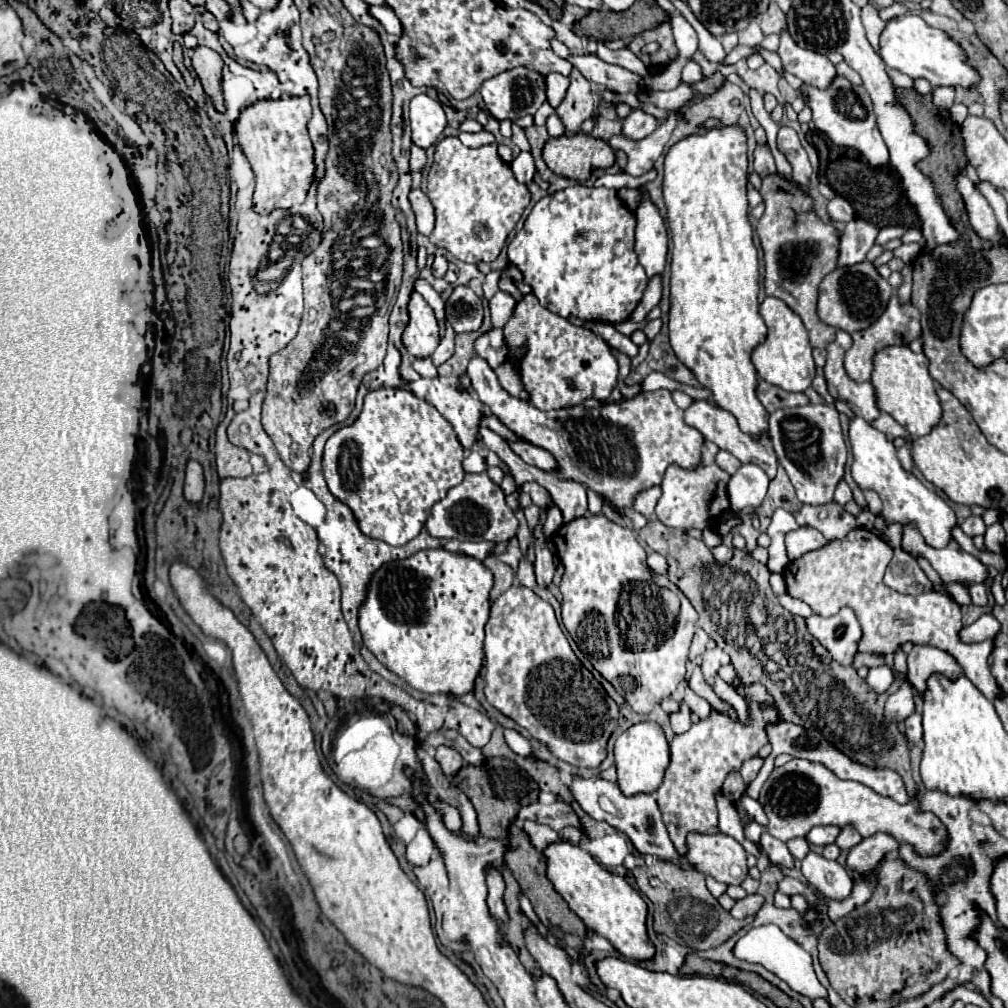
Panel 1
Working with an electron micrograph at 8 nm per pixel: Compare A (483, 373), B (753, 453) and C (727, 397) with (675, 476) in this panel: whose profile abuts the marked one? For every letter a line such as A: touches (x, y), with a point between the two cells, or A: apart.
A: touches (683, 466)
B: touches (712, 442)
C: apart

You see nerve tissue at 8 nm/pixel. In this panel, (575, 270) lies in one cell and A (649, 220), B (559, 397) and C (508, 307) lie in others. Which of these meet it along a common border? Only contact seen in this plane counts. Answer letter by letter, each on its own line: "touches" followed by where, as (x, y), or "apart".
A: touches (634, 248)
B: touches (546, 307)
C: apart

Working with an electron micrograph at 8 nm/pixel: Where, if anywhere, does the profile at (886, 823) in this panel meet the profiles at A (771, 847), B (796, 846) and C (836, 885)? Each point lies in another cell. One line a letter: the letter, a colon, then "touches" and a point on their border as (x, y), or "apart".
A: touches (774, 836)
B: touches (794, 838)
C: apart

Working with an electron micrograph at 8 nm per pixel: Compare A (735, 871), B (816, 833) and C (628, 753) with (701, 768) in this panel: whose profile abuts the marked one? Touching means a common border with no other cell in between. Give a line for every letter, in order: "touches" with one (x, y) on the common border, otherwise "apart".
A: touches (696, 832)
B: apart
C: touches (666, 769)

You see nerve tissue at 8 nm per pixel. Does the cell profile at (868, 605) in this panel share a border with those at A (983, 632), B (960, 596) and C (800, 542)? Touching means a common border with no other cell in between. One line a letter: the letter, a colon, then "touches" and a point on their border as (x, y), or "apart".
A: touches (971, 642)
B: touches (956, 601)
C: touches (809, 552)

